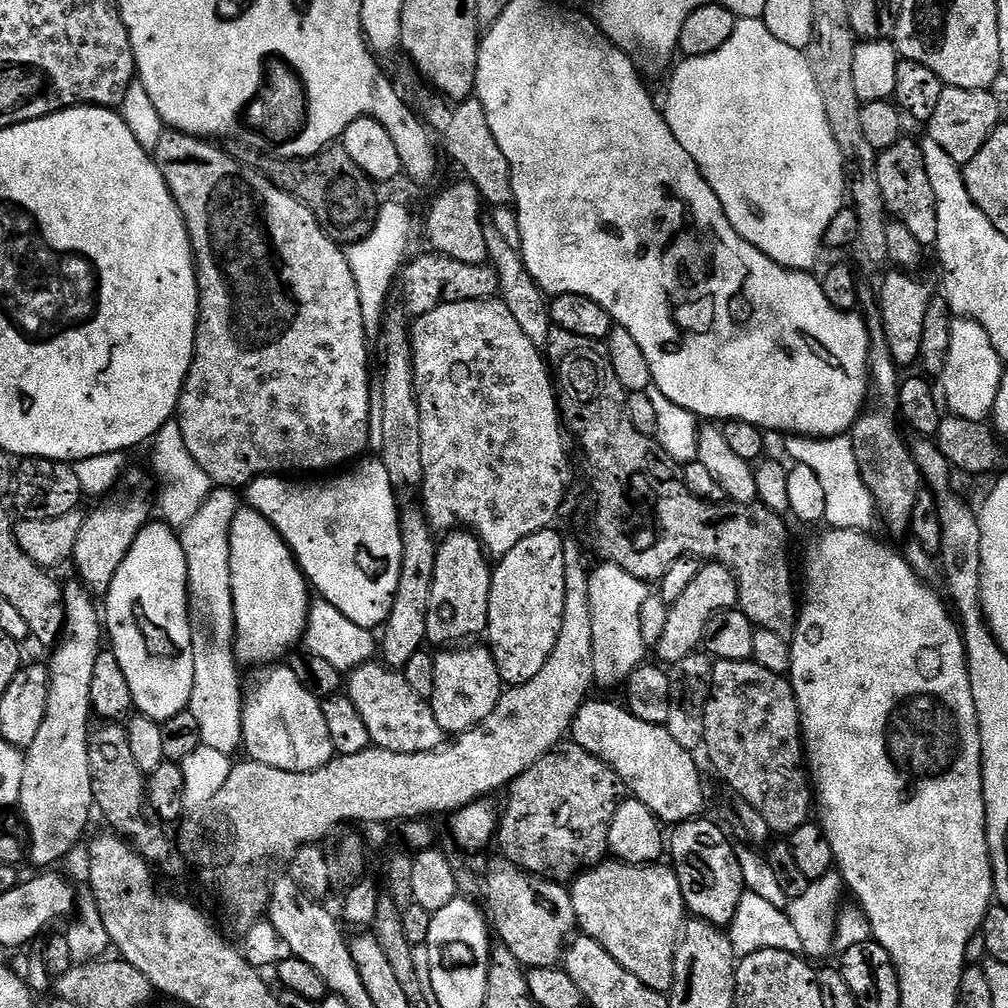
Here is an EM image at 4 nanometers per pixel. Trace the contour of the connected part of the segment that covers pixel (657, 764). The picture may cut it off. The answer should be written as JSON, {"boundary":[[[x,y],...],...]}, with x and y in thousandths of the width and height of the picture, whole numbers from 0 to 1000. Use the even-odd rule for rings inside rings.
{"boundary":[[[584,692],[573,704],[565,723],[566,737],[577,740],[589,752],[598,754],[613,768],[616,779],[623,782],[626,789],[637,800],[641,800],[654,812],[656,818],[670,819],[680,817],[682,813],[689,813],[695,809],[698,802],[698,778],[694,775],[694,762],[690,759],[690,750],[682,746],[663,726],[662,721],[657,718],[646,718],[637,716],[637,712],[629,712],[618,697],[606,698],[603,694],[590,694]]]}

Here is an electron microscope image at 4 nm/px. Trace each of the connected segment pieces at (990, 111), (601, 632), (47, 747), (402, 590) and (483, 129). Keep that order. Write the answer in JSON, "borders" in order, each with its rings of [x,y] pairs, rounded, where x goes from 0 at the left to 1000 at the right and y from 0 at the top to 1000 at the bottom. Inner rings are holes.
{"borders":[[[[938,85],[931,106],[927,108],[927,117],[919,121],[920,138],[931,141],[931,145],[935,145],[935,149],[938,149],[938,153],[942,153],[948,163],[960,163],[962,157],[966,157],[966,153],[974,149],[978,137],[982,137],[982,133],[994,122],[992,103],[986,92],[979,87],[954,89]]],[[[606,558],[596,563],[588,563],[583,568],[583,588],[585,589],[585,605],[587,606],[587,620],[592,632],[608,635],[611,639],[593,637],[589,641],[589,665],[591,666],[591,679],[614,680],[629,664],[640,658],[640,640],[635,637],[635,606],[637,597],[645,589],[633,572],[618,559]],[[629,635],[631,639],[623,639]],[[623,639],[623,640],[619,640]]],[[[79,577],[73,579],[63,580],[63,584],[63,629],[62,634],[51,644],[52,655],[47,656],[48,672],[50,673],[50,692],[46,696],[46,712],[42,712],[42,720],[38,724],[38,728],[34,732],[34,736],[30,736],[30,740],[24,746],[24,763],[22,764],[22,784],[20,785],[20,797],[18,805],[24,809],[24,817],[28,820],[28,833],[26,837],[26,849],[29,854],[33,853],[37,857],[37,862],[48,863],[51,857],[59,855],[63,849],[67,849],[71,845],[71,840],[78,835],[83,829],[83,824],[87,821],[87,813],[90,812],[91,806],[93,807],[93,799],[91,797],[91,769],[89,768],[89,748],[87,747],[87,728],[89,725],[89,717],[87,713],[92,713],[93,707],[91,705],[90,696],[90,678],[92,676],[93,659],[101,646],[99,640],[99,631],[101,635],[101,607],[94,599],[91,587]]],[[[402,503],[398,507],[397,529],[399,530],[399,565],[395,569],[395,585],[391,589],[391,601],[387,605],[385,615],[379,620],[381,632],[378,630],[375,635],[375,647],[380,658],[384,659],[386,663],[394,665],[400,665],[407,653],[422,642],[425,634],[423,609],[427,601],[427,581],[431,581],[431,562],[433,561],[433,545],[435,543],[434,533],[431,531],[429,521],[425,519],[425,513],[421,511],[420,503]]],[[[429,97],[419,107],[419,115],[427,124],[428,130],[435,133],[435,139],[440,142],[444,155],[460,170],[459,174],[476,190],[477,199],[484,202],[509,201],[508,176],[504,173],[504,162],[500,160],[498,149],[494,149],[494,141],[490,141],[490,133],[482,121],[482,109],[478,101],[465,97],[452,102],[445,102],[439,97]]]]}

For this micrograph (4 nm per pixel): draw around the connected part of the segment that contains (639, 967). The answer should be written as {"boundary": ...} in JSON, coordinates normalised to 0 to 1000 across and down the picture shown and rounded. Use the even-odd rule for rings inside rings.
{"boundary":[[[600,855],[593,857],[582,865],[576,865],[566,874],[565,884],[567,898],[574,924],[578,928],[589,931],[617,962],[625,962],[633,974],[641,974],[645,982],[664,985],[669,974],[669,946],[671,937],[675,934],[675,926],[681,916],[681,902],[677,891],[677,879],[673,875],[671,865],[659,855],[650,857],[616,857]]]}

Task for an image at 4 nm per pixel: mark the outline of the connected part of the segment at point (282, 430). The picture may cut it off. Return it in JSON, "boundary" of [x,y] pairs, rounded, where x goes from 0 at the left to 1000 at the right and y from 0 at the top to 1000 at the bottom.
{"boundary":[[[167,129],[149,152],[181,212],[187,234],[190,238],[190,251],[194,253],[194,279],[198,285],[194,342],[173,416],[180,424],[182,438],[192,458],[196,458],[196,462],[207,471],[211,481],[219,484],[238,486],[257,472],[294,470],[290,468],[321,470],[324,464],[336,465],[341,462],[336,460],[349,455],[352,457],[364,449],[361,447],[365,444],[365,428],[371,425],[370,418],[369,421],[365,418],[371,413],[371,381],[365,378],[367,330],[361,324],[359,299],[355,297],[355,280],[351,280],[342,247],[325,235],[321,225],[299,198],[294,198],[279,187],[273,187],[259,171],[253,171],[244,163],[237,163],[221,146],[213,147],[210,143],[213,142],[197,135],[186,135],[184,131]]]}

